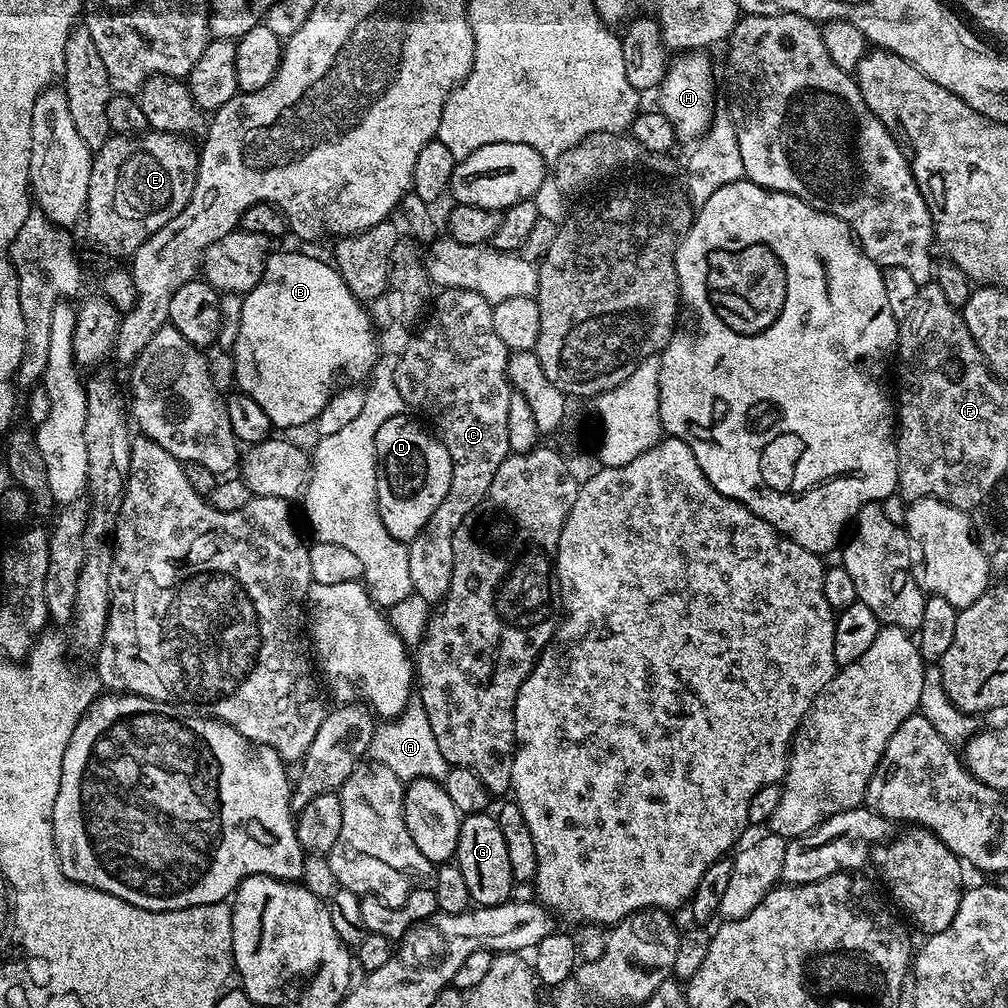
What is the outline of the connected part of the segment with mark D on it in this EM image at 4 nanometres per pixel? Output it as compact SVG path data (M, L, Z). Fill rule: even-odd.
M408 414L390 418L378 426L376 435L376 510L390 536L403 542L413 540L430 522L452 481L450 454L423 423L415 424L411 418Z

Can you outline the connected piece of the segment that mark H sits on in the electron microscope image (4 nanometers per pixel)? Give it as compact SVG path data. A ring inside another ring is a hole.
M688 50L677 56L680 57L671 61L670 67L661 78L658 110L674 126L677 141L696 142L712 125L712 116L718 105L716 80L712 77L712 64L704 57L707 55L703 51Z

